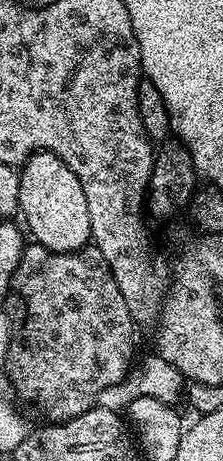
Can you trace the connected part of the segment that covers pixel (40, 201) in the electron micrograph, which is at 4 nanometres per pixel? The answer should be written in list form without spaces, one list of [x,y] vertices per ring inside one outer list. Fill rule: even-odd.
[[[36,151],[24,162],[24,166],[19,168],[20,184],[18,185],[18,204],[19,214],[24,214],[23,226],[27,234],[35,242],[41,243],[46,249],[51,251],[80,251],[89,246],[92,238],[90,229],[90,209],[86,205],[86,193],[82,193],[82,181],[74,177],[70,170],[70,165],[49,151]]]

